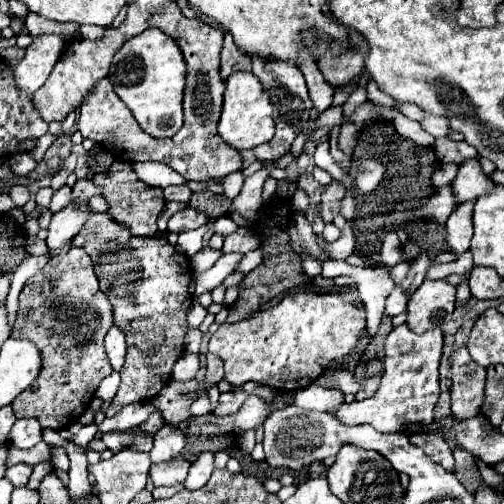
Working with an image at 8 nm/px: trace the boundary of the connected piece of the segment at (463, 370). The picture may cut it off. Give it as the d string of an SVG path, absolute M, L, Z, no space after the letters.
M459 348L451 362L451 412L455 420L467 420L479 414L483 402L485 368L475 364L467 348Z

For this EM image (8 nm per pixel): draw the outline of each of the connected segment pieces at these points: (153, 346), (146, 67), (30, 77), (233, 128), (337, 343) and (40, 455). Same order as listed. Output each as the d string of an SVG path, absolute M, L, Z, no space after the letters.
M91 214L71 244L83 246L95 264L101 290L113 306L115 324L127 336L127 356L121 368L121 384L107 408L107 416L123 406L143 402L161 392L171 380L175 360L183 354L183 336L187 332L187 310L191 296L187 286L193 272L189 258L161 238L139 238L127 226L113 222L107 214Z
M151 28L127 40L113 56L109 80L115 94L127 104L135 120L147 134L155 138L169 138L183 126L183 86L185 86L185 60L171 36Z
M59 34L33 36L31 46L25 48L23 60L13 66L15 86L25 92L25 96L33 96L45 84L61 56L63 42L65 38Z
M233 72L225 80L225 98L223 110L217 124L219 136L235 150L249 150L263 142L269 142L275 132L275 124L271 118L271 102L269 96L263 92L261 82L253 76L253 72Z
M289 294L277 306L255 312L249 318L233 324L221 324L219 330L209 340L209 352L219 356L225 362L225 380L233 386L241 386L247 380L267 384L275 390L299 390L309 386L329 364L337 358L349 354L361 332L365 330L365 310L357 308L353 302L343 302L339 296L333 294Z
M43 440L39 444L35 444L33 448L29 450L17 450L17 448L9 448L9 458L7 458L7 466L13 466L13 464L19 464L19 462L25 462L25 464L49 464L51 462L51 446L45 444Z

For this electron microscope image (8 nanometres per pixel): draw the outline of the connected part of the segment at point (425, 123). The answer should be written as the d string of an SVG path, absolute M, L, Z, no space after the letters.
M425 112L421 126L431 136L447 136L447 132L449 132L449 120L443 118L443 116L435 116L431 112Z

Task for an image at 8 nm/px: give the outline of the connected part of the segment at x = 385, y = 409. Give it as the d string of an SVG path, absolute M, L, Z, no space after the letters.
M407 324L393 328L385 338L385 374L379 390L367 400L343 404L337 416L345 410L347 426L371 424L379 432L407 432L407 424L431 424L431 420L435 420L433 410L439 398L439 360L443 354L443 344L445 334L439 328L423 334L413 334Z

